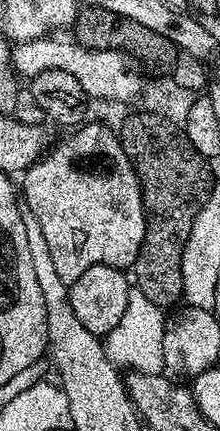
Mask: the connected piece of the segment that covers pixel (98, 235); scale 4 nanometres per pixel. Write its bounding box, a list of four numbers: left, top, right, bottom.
[19,123,145,283]

